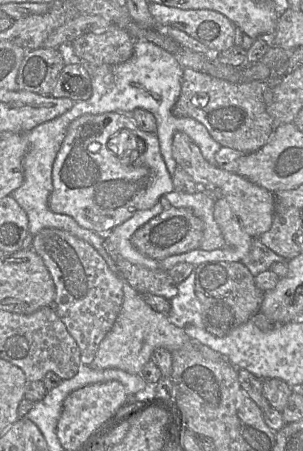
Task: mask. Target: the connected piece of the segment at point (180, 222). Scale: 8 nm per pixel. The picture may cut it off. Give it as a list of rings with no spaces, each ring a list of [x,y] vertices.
[[[170,207],[141,226],[133,234],[131,243],[144,256],[164,259],[200,248],[203,234],[203,221],[190,209]]]

